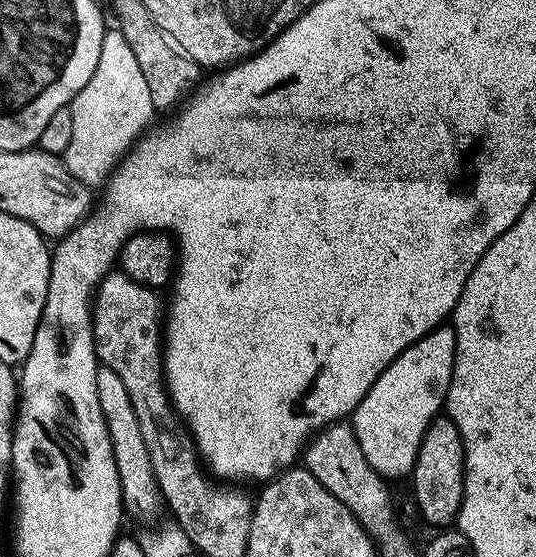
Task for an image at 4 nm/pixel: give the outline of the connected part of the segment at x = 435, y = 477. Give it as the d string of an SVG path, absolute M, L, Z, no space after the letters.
M449 417L433 419L420 441L418 456L414 462L412 480L414 479L414 503L422 514L426 523L431 523L434 529L446 529L457 520L460 513L460 505L464 497L464 477L466 476L466 454L464 453L464 441L460 437L460 429Z

